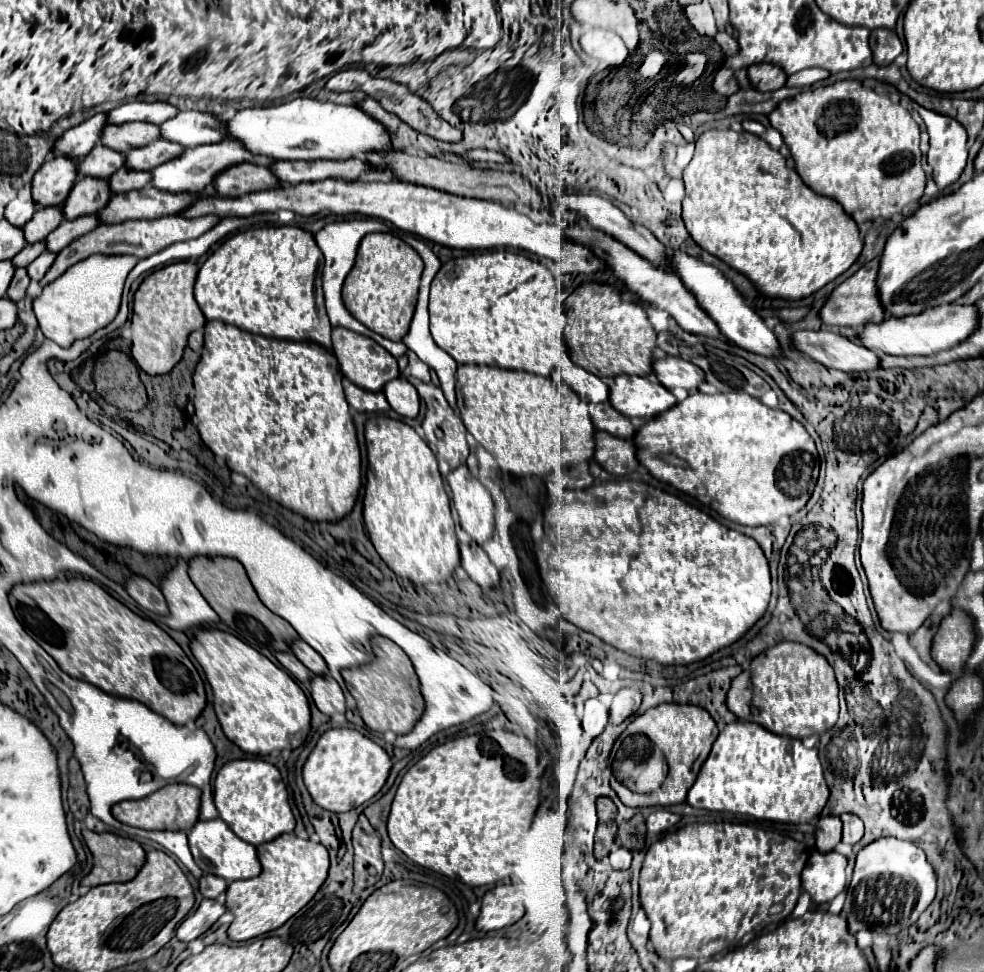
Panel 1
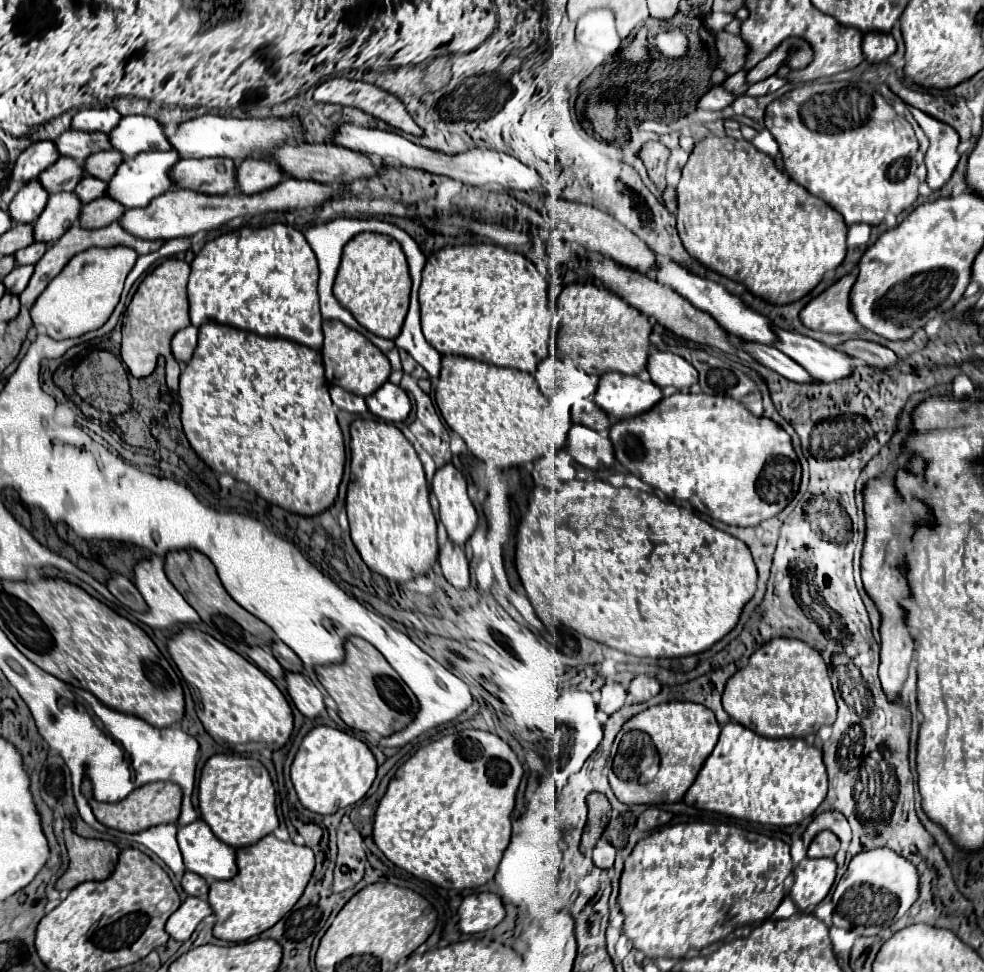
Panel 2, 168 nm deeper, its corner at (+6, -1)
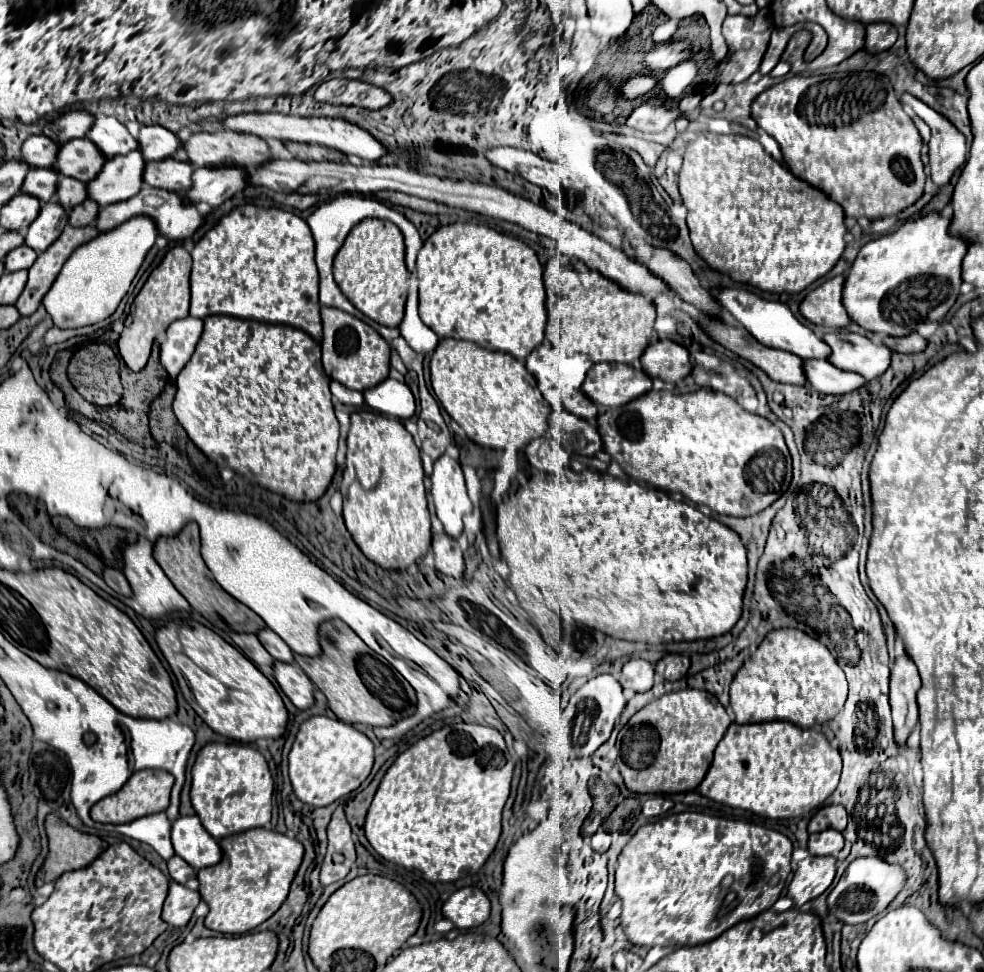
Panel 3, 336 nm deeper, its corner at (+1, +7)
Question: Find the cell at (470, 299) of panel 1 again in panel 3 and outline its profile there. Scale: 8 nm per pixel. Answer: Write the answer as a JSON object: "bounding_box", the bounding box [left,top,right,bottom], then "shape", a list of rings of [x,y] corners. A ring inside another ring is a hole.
{"bounding_box":[417,222,545,360],"shape":[[[455,222],[437,228],[417,254],[417,282],[419,282],[419,316],[439,338],[471,340],[481,348],[513,354],[525,360],[545,340],[545,286],[543,268],[537,254],[519,238],[507,236],[483,224]]]}

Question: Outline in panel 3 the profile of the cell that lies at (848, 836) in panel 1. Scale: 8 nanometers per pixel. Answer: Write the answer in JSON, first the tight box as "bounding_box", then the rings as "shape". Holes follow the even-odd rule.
{"bounding_box":[809,804,847,832],"shape":[[[829,804],[823,806],[815,812],[815,816],[809,822],[809,832],[819,832],[819,830],[827,830],[827,828],[835,828],[835,830],[845,830],[847,826],[847,810],[839,804]]]}

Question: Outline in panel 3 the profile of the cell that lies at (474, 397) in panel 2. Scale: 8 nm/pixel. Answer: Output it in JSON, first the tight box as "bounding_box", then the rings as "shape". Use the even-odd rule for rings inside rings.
{"bounding_box":[431,338,551,450],"shape":[[[441,338],[435,352],[431,354],[431,386],[445,412],[465,430],[465,434],[479,446],[507,450],[525,448],[531,440],[543,436],[549,426],[551,406],[537,388],[535,378],[527,372],[525,364],[505,352],[491,352],[467,340]]]}

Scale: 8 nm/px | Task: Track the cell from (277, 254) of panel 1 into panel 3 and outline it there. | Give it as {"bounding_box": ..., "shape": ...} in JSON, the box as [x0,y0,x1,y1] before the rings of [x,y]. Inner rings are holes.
{"bounding_box":[191,204,321,342],"shape":[[[243,204],[223,216],[211,230],[207,230],[193,248],[193,282],[191,282],[191,316],[205,318],[211,314],[227,314],[245,320],[273,322],[295,326],[317,342],[321,342],[319,316],[319,276],[315,266],[313,234],[307,222],[293,212],[281,208],[263,208]]]}

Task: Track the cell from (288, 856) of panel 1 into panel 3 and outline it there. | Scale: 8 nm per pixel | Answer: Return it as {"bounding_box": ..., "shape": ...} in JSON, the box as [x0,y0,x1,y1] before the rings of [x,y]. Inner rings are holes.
{"bounding_box":[197,828,303,934],"shape":[[[265,828],[231,834],[221,838],[219,846],[223,850],[221,862],[197,870],[199,894],[209,906],[205,926],[221,934],[245,934],[271,918],[285,902],[291,880],[303,858],[303,846],[295,838]]]}

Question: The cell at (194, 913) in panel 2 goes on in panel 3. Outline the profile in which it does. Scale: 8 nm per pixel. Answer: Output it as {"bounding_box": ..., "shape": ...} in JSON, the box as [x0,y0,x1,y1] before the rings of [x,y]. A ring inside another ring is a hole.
{"bounding_box":[163,880,201,928],"shape":[[[169,880],[167,898],[163,902],[163,920],[171,926],[183,928],[193,916],[193,910],[197,908],[199,902],[201,896],[197,890],[189,890],[187,886]]]}

